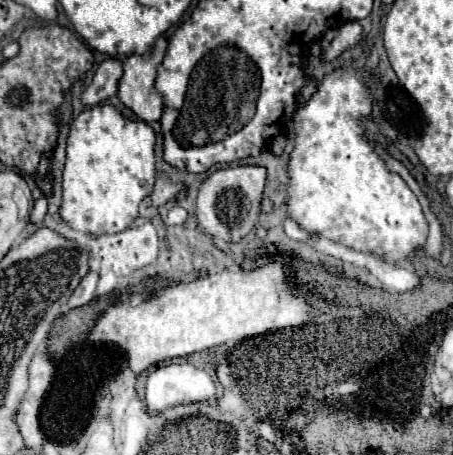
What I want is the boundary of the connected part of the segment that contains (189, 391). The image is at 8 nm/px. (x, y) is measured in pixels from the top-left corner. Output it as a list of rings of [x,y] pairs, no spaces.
[[[189,362],[159,366],[147,378],[145,402],[151,414],[159,414],[167,406],[187,402],[207,400],[209,404],[215,404],[215,396],[217,388],[211,376]]]

